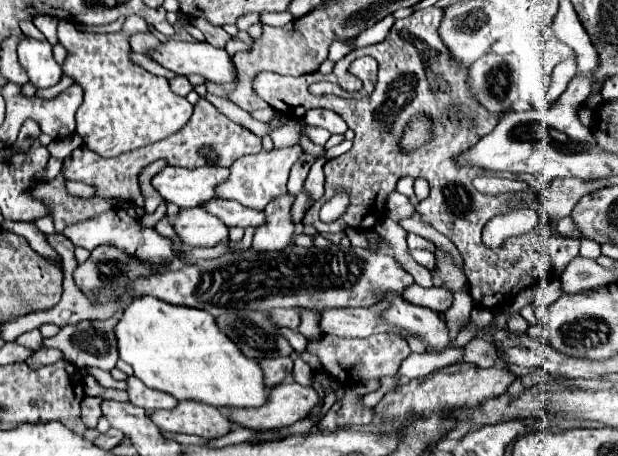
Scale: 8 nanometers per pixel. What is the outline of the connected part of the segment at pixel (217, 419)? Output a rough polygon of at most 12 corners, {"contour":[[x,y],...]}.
{"contour":[[180,401],[150,419],[172,433],[222,437],[232,423],[218,407]]}

